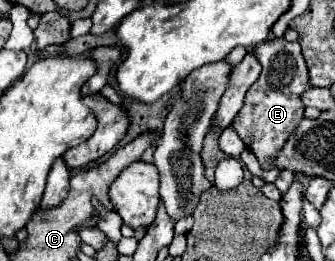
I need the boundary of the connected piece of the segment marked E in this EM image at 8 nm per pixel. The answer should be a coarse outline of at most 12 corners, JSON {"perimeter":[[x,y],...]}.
{"perimeter":[[297,42],[253,48],[263,70],[233,126],[271,170],[311,88]]}

